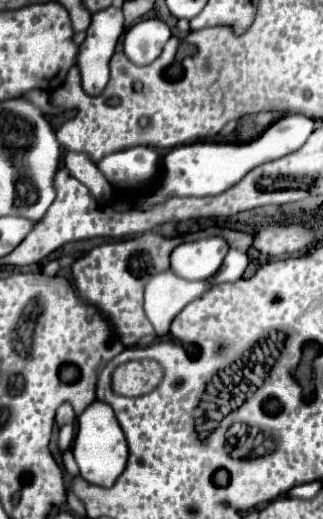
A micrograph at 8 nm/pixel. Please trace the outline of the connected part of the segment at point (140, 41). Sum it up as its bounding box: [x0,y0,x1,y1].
[124,19,170,65]

